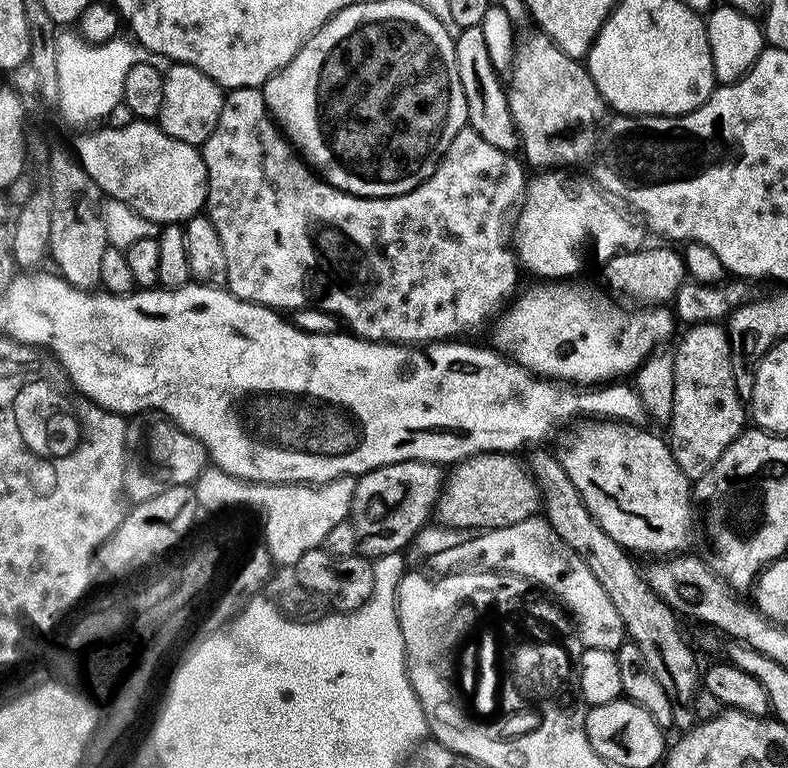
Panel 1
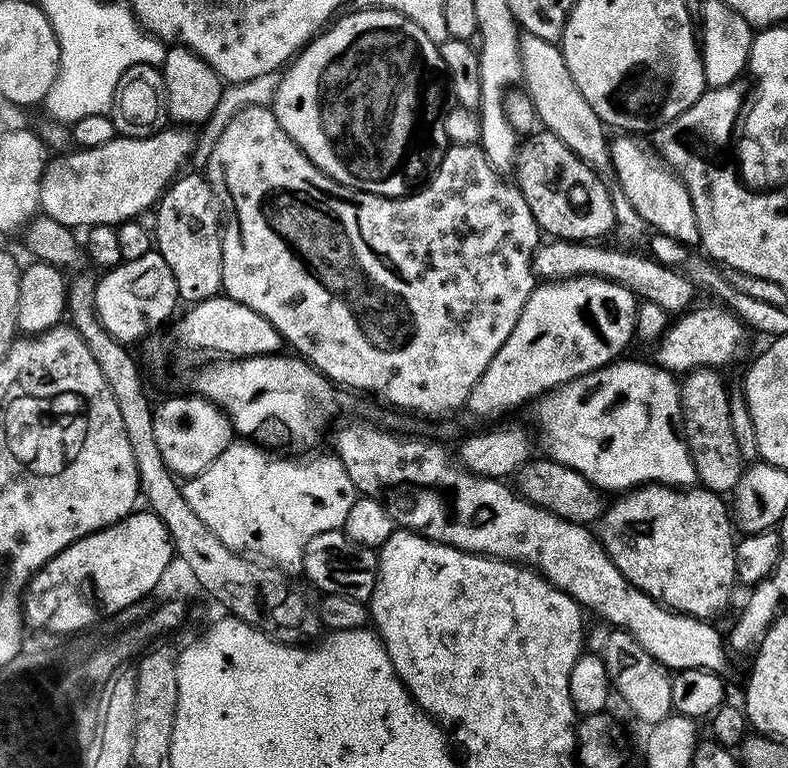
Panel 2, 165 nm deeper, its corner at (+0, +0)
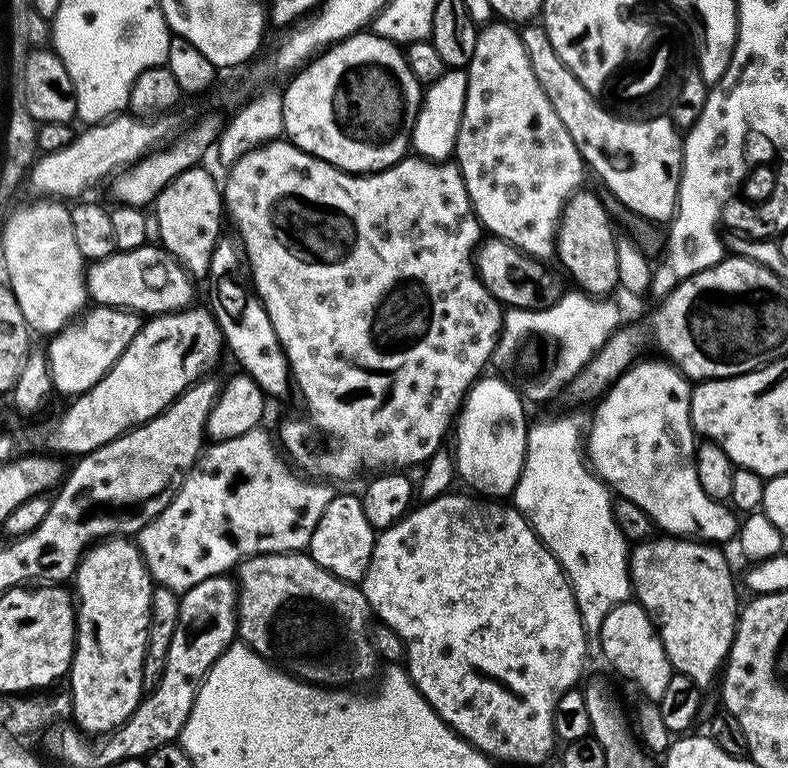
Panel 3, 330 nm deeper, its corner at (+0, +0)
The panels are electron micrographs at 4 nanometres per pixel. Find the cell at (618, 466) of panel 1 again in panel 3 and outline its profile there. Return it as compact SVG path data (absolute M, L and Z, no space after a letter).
M664 538L668 540L641 540L631 549L628 573L632 579L632 591L637 604L650 614L654 626L664 643L666 658L670 658L675 674L686 674L690 682L704 690L712 679L717 679L736 633L738 603L736 584L732 581L732 568L724 557L725 549L703 540L691 538Z

